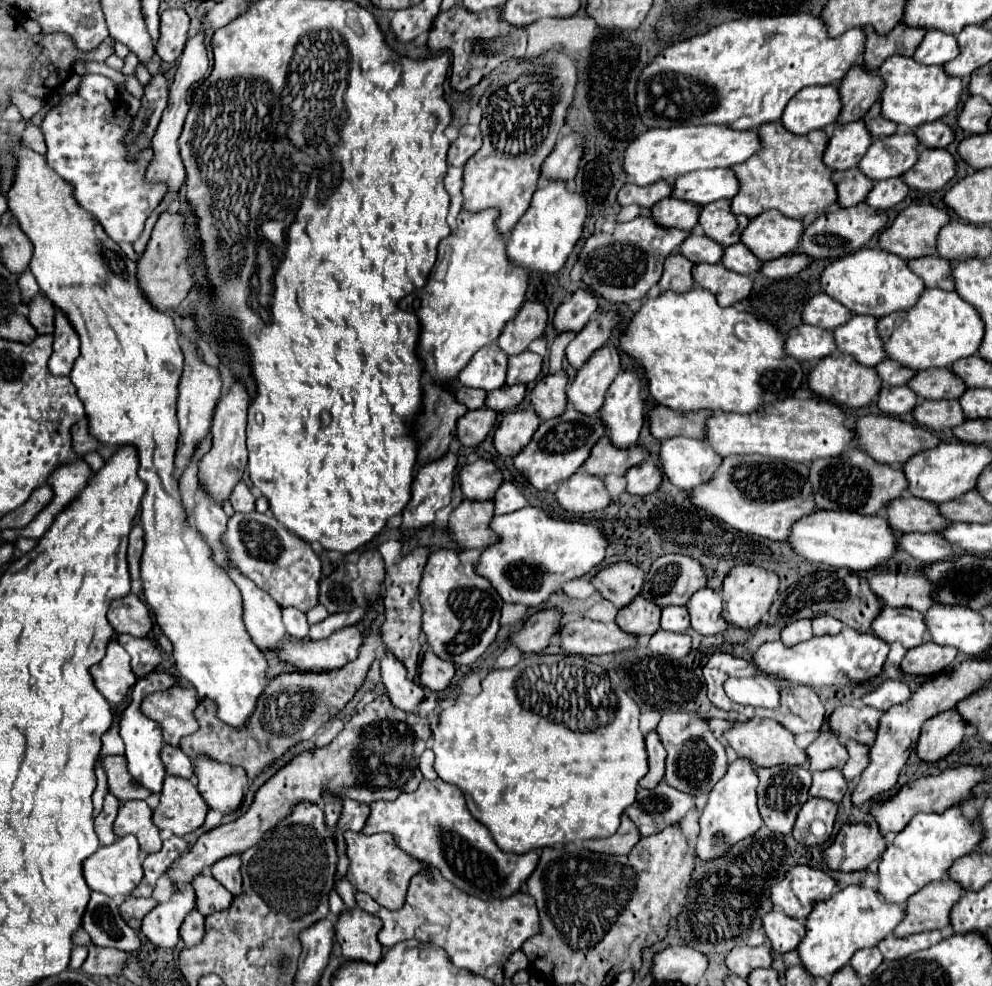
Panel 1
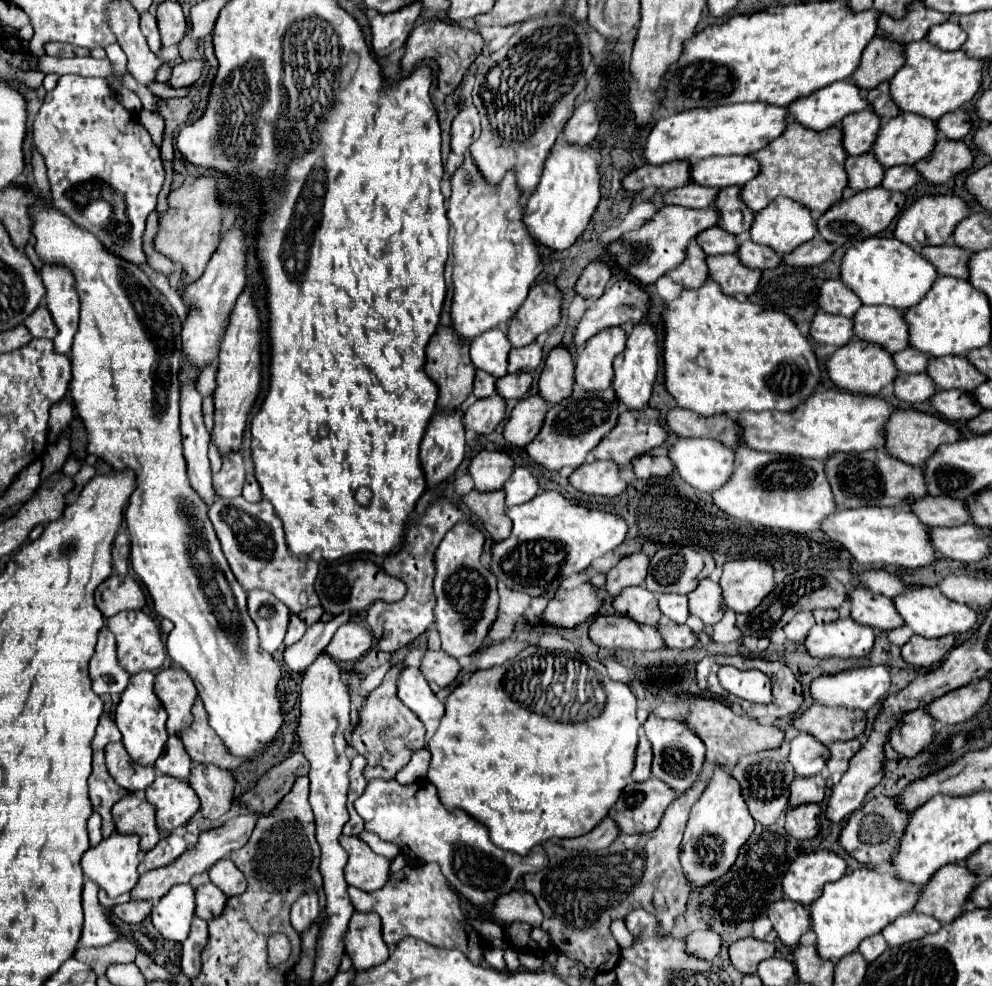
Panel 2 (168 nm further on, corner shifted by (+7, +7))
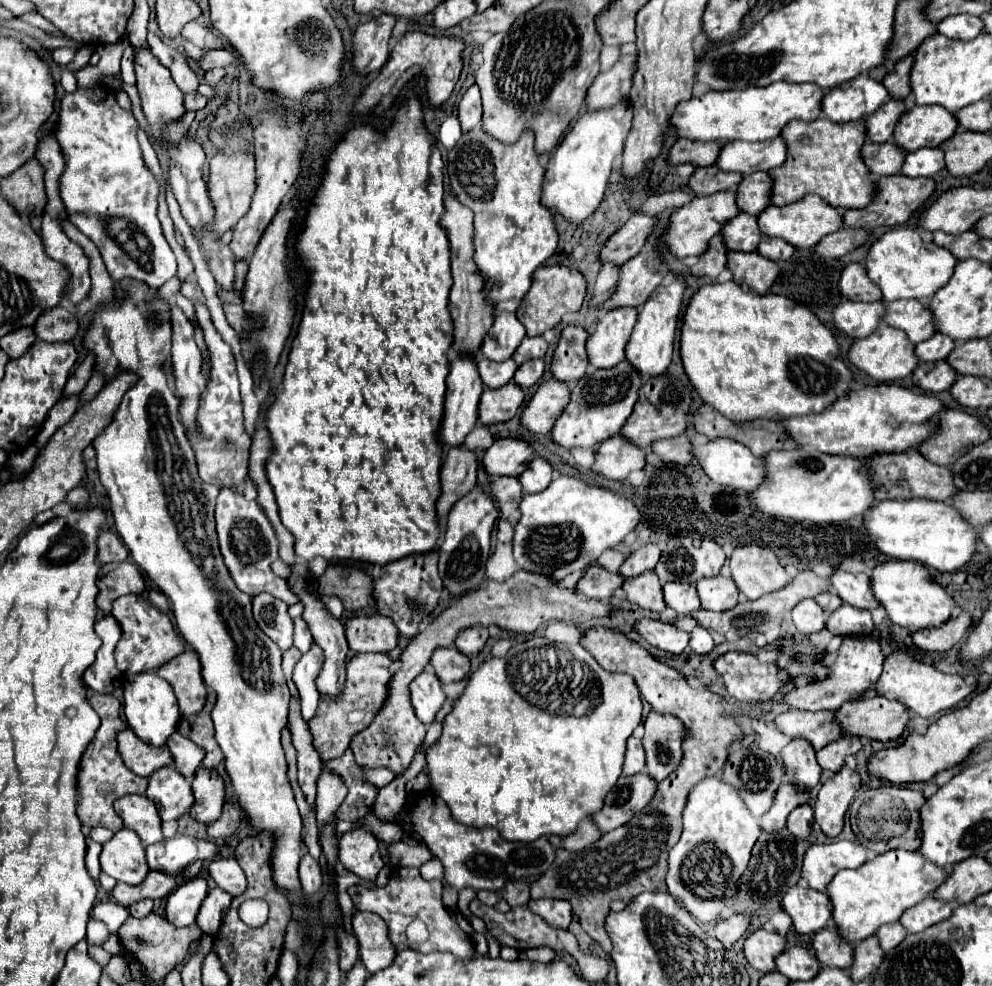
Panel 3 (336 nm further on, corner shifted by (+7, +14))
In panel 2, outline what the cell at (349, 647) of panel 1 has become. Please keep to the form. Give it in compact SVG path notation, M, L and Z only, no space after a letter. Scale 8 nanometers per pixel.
M347 622L343 624L333 640L329 642L329 646L325 648L325 652L329 656L335 656L337 662L355 662L359 660L369 648L373 646L373 636L371 630L355 624L355 622Z

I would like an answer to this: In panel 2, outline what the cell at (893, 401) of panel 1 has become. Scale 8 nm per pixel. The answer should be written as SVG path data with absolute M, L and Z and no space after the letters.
M923 372L923 374L901 374L895 380L895 396L905 402L925 402L937 392L935 382Z

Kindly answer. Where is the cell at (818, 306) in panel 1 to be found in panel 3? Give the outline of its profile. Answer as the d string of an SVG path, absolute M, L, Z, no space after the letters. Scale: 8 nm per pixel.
M851 263L841 271L837 289L849 301L873 303L873 301L881 301L881 297L883 297L879 293L879 287L871 285L871 281L867 281L867 273L863 273L861 263Z

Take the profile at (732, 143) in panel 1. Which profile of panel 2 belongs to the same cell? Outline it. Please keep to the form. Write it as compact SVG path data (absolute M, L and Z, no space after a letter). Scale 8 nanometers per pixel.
M725 104L719 108L693 108L677 112L653 126L645 144L645 160L649 164L665 164L673 160L689 160L695 164L697 160L709 156L755 154L785 132L787 116L787 108L773 104Z

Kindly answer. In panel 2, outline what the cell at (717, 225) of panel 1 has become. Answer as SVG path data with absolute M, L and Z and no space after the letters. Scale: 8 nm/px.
M741 186L723 188L715 200L715 206L721 210L719 226L731 234L741 234L753 224L753 210L741 200Z

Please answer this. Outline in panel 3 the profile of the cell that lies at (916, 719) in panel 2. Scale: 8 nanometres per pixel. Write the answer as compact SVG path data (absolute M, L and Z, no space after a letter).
M871 689L859 701L849 701L847 705L843 705L843 709L837 709L835 719L841 723L845 733L869 737L869 739L883 741L883 743L885 741L897 741L911 721L909 709L895 695L883 693L879 689Z

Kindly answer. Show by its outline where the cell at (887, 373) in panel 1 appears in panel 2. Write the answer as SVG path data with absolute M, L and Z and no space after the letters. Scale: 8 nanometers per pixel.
M907 348L903 352L893 354L895 364L899 368L899 372L907 372L907 374L917 374L917 372L925 372L927 362L931 356L927 354L919 354L915 348Z

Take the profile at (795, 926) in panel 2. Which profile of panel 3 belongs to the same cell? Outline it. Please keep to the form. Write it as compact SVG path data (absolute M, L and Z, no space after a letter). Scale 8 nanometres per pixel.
M795 885L785 893L783 911L793 919L793 927L799 935L817 933L831 919L829 897L807 887L803 889L801 885Z

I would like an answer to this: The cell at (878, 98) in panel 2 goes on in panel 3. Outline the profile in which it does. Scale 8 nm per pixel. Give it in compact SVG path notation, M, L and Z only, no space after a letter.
M905 57L893 65L893 69L883 77L883 87L889 91L893 99L905 99L911 93L911 87L907 85L907 73L911 71L911 57Z

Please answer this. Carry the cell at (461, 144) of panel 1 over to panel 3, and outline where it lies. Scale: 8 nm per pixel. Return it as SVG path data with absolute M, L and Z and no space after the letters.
M471 85L467 93L463 95L459 103L459 121L461 129L467 133L469 129L475 129L475 125L481 123L481 97L479 97L479 87Z

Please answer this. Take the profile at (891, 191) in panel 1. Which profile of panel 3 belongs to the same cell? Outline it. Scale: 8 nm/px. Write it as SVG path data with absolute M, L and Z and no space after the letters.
M917 149L915 153L905 155L901 175L905 177L931 177L943 169L943 151L941 149Z

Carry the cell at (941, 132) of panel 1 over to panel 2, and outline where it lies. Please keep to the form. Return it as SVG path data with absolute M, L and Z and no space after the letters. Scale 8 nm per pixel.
M955 110L955 112L949 112L947 116L943 116L939 122L939 132L945 136L945 138L951 138L951 140L961 140L965 138L969 132L971 132L971 118L969 114L965 114L963 110Z

